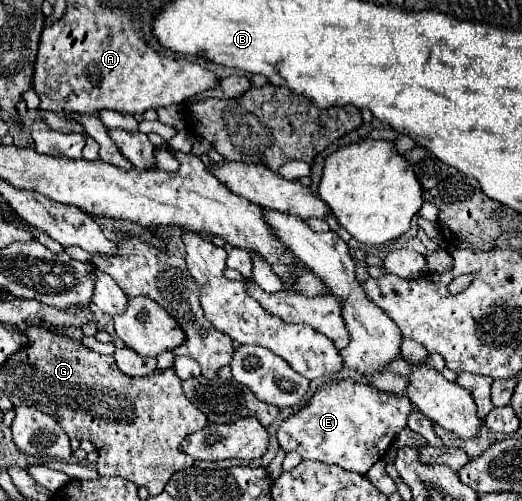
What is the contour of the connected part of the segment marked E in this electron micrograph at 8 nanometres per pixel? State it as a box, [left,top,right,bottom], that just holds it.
[278,380,410,474]

